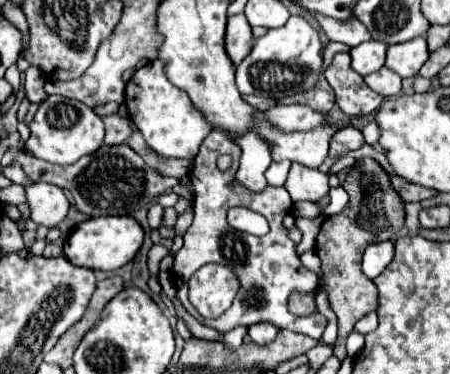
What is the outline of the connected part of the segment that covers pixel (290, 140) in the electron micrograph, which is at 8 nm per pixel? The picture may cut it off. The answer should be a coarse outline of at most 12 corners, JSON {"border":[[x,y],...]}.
{"border":[[322,124],[308,132],[260,132],[276,162],[290,160],[318,168],[340,130]]}

